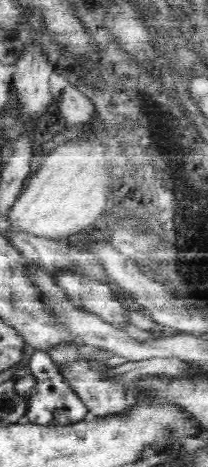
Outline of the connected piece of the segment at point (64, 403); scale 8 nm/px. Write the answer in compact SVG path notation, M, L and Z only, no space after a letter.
M47 352L32 354L29 361L28 368L30 368L32 376L34 376L36 384L32 388L32 392L30 392L30 408L28 408L27 414L20 418L18 423L32 423L40 426L66 426L66 424L85 420L88 407L74 393L74 389L64 381L64 377L57 370L49 354Z

